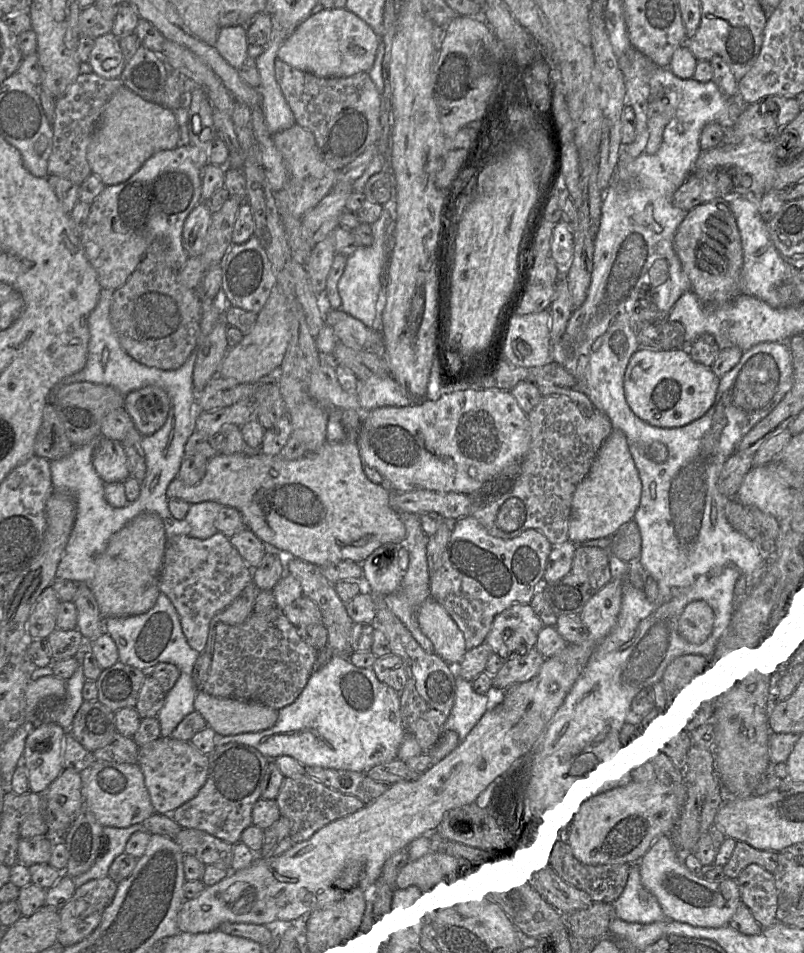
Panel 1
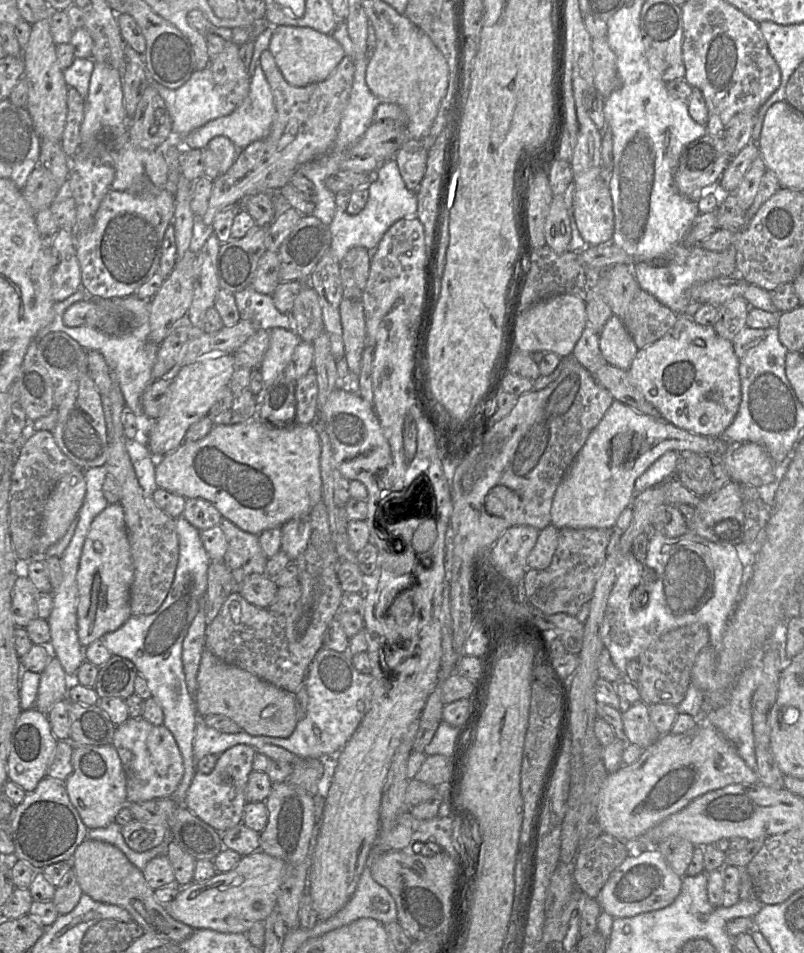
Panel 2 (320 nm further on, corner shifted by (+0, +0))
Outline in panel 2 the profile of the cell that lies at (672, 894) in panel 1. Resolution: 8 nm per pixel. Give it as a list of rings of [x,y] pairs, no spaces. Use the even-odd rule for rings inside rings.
[[[657,848],[632,851],[609,876],[596,900],[602,911],[614,918],[631,917],[671,905],[681,891],[679,877],[665,861]]]

